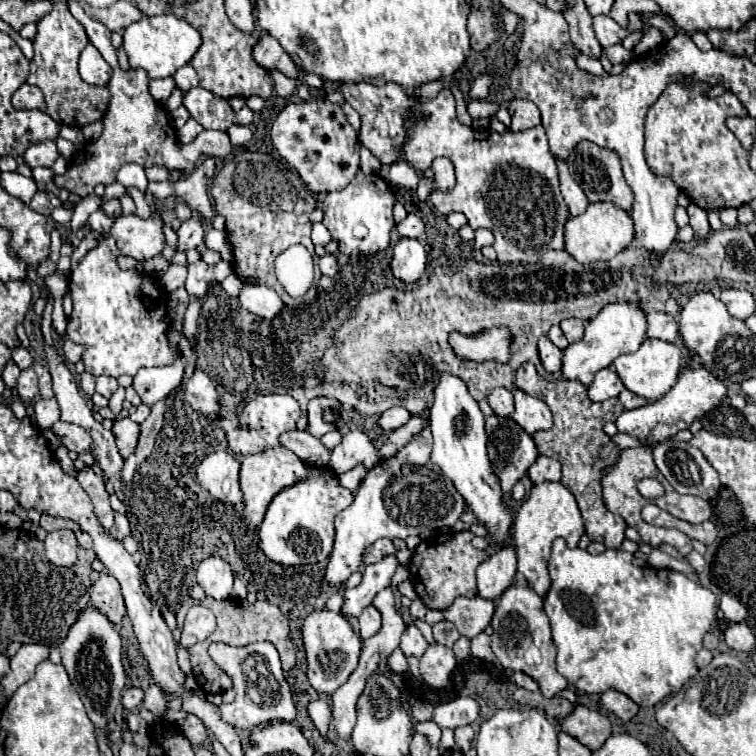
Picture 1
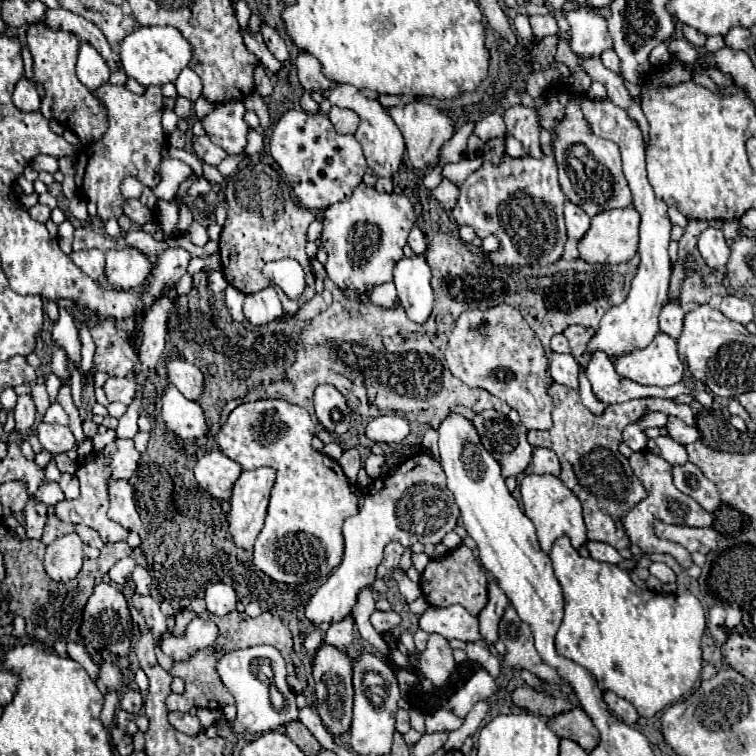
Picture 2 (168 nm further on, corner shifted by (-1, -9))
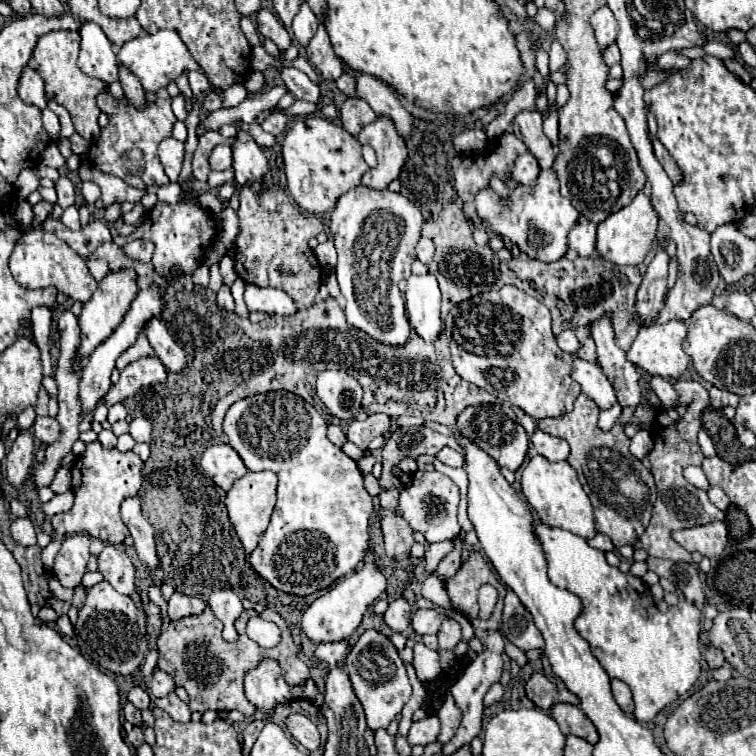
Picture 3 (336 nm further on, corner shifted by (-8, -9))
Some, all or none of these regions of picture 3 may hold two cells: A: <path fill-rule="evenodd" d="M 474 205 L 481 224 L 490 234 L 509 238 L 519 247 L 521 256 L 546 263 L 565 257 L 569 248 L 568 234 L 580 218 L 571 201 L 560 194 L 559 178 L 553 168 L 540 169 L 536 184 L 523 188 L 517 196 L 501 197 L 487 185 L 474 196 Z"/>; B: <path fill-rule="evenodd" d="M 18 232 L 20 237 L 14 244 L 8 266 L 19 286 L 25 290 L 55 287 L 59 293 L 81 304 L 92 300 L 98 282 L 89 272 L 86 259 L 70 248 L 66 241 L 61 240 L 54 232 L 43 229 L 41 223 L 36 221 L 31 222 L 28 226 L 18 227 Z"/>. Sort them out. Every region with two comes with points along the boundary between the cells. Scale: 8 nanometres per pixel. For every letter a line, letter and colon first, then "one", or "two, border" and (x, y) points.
A: one
B: one

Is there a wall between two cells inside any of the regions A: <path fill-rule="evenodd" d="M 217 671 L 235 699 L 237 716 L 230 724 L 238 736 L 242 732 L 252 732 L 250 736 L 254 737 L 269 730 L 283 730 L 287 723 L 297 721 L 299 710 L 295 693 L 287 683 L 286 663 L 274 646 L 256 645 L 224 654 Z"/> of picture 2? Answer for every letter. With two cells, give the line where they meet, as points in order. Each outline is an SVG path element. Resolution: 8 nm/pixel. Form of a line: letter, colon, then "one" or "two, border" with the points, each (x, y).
A: one

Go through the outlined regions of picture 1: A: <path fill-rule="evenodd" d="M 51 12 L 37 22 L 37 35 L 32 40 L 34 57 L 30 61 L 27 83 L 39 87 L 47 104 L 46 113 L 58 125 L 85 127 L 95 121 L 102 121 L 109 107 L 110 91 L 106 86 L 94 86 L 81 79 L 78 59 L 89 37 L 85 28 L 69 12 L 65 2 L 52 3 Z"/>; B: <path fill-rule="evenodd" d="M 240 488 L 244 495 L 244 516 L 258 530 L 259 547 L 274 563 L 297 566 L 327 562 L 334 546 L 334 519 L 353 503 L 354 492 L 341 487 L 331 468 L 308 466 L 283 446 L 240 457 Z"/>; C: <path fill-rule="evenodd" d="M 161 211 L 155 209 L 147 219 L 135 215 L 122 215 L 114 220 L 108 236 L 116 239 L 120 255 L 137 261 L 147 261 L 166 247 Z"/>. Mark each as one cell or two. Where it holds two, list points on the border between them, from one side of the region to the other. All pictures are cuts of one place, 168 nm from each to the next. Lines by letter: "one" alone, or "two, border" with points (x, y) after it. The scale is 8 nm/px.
A: one
B: two, border (310, 466), (304, 478), (283, 488), (270, 501), (264, 517), (257, 528)
C: one

